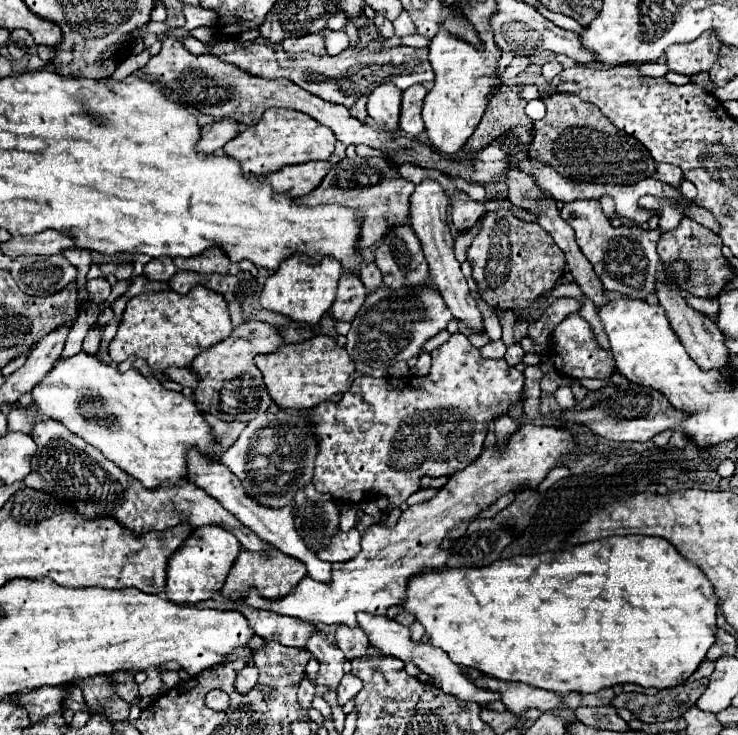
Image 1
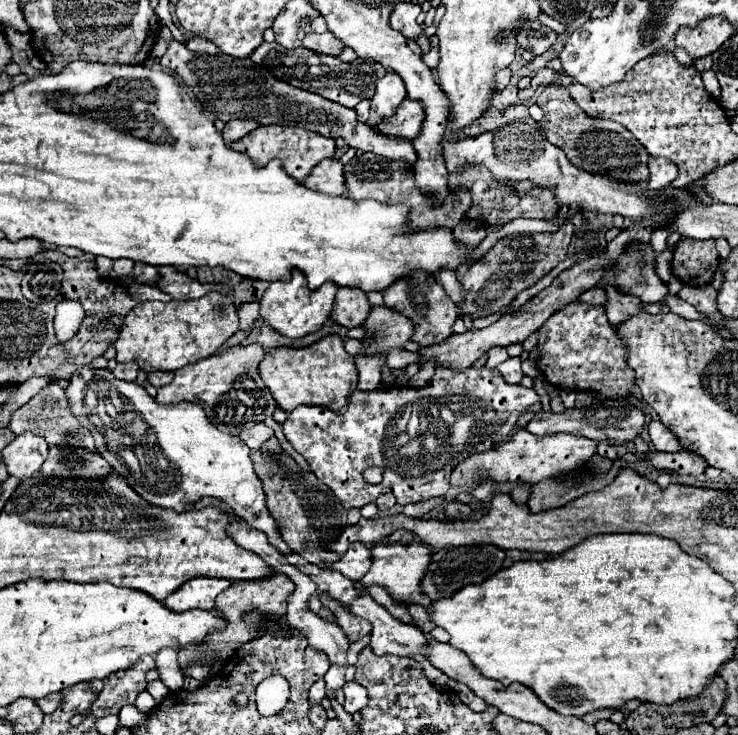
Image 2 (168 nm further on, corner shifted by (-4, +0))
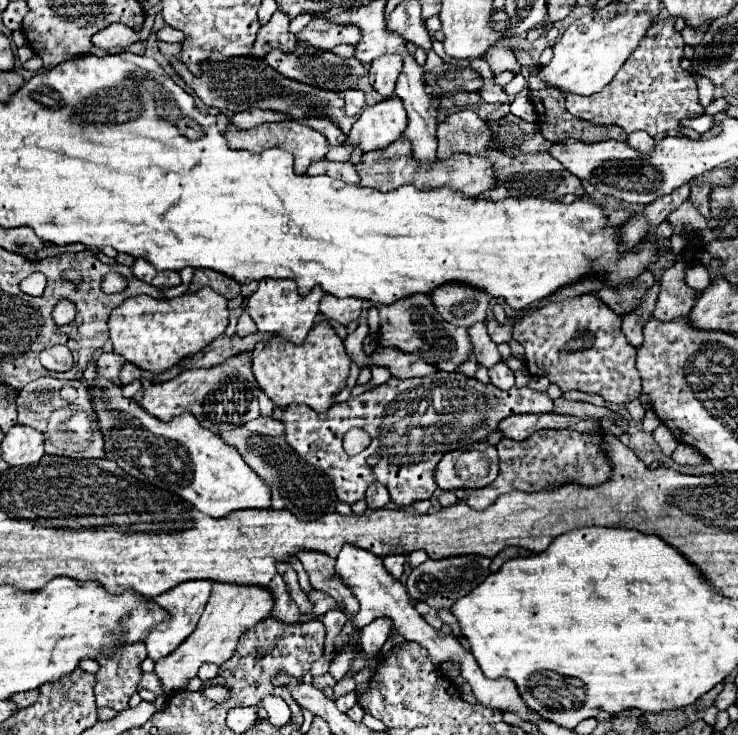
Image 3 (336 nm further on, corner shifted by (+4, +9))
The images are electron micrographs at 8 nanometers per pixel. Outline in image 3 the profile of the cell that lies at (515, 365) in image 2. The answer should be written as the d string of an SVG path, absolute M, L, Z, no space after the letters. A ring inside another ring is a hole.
M499 361L495 367L489 369L489 377L491 377L491 383L503 391L511 389L515 385L515 377L513 377L513 371L503 363Z

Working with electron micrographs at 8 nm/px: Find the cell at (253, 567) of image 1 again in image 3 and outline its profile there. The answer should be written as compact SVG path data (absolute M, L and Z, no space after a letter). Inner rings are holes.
M213 583L209 603L199 619L197 629L181 643L179 649L155 663L155 675L161 681L163 693L173 695L183 691L187 681L197 677L197 671L203 663L223 665L227 659L231 659L241 633L267 619L271 607L271 595L267 595L267 591L259 591L259 587L231 587L229 583Z

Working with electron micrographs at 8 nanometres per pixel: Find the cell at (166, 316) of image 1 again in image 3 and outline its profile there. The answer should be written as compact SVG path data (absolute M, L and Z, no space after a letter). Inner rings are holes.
M203 287L195 295L181 295L161 301L147 295L125 299L111 311L107 325L113 341L113 351L139 369L157 375L171 369L183 357L205 349L225 331L227 317L227 299L211 291L211 287Z

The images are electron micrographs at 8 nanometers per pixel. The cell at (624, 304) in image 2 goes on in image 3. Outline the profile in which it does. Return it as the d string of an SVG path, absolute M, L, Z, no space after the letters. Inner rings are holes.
M655 283L647 291L643 303L639 303L639 307L635 307L635 311L631 311L623 317L623 333L635 349L639 349L643 345L643 325L653 317L657 295L659 295L659 283Z

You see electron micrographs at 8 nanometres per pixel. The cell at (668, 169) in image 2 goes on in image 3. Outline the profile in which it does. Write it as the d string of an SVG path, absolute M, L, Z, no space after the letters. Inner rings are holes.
M635 131L635 133L631 133L629 139L627 139L627 143L629 143L631 147L635 147L637 151L651 151L651 147L655 145L653 137L647 135L645 131Z

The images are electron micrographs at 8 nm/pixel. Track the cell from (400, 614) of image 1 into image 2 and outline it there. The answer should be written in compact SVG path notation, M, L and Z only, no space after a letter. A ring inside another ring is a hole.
M409 604L409 606L407 606L407 612L409 612L409 616L413 618L413 622L415 622L423 632L429 632L429 630L433 628L433 624L429 622L429 616L427 616L427 612L425 612L423 606Z

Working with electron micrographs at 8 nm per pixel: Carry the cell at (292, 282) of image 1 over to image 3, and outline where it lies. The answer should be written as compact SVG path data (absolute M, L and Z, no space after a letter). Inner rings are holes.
M263 279L257 287L257 291L251 295L247 303L247 313L255 321L257 329L261 333L273 333L281 335L283 339L301 345L309 333L309 329L315 323L315 315L319 313L319 301L323 297L323 291L315 287L309 295L301 297L297 293L297 285L293 279Z

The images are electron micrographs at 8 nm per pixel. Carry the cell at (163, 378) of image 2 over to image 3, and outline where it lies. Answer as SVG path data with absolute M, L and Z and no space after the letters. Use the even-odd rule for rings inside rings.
M125 363L123 369L121 369L121 375L119 375L119 383L127 385L127 383L131 383L135 379L141 379L141 375L143 375L143 371L139 367L135 367L131 363Z

